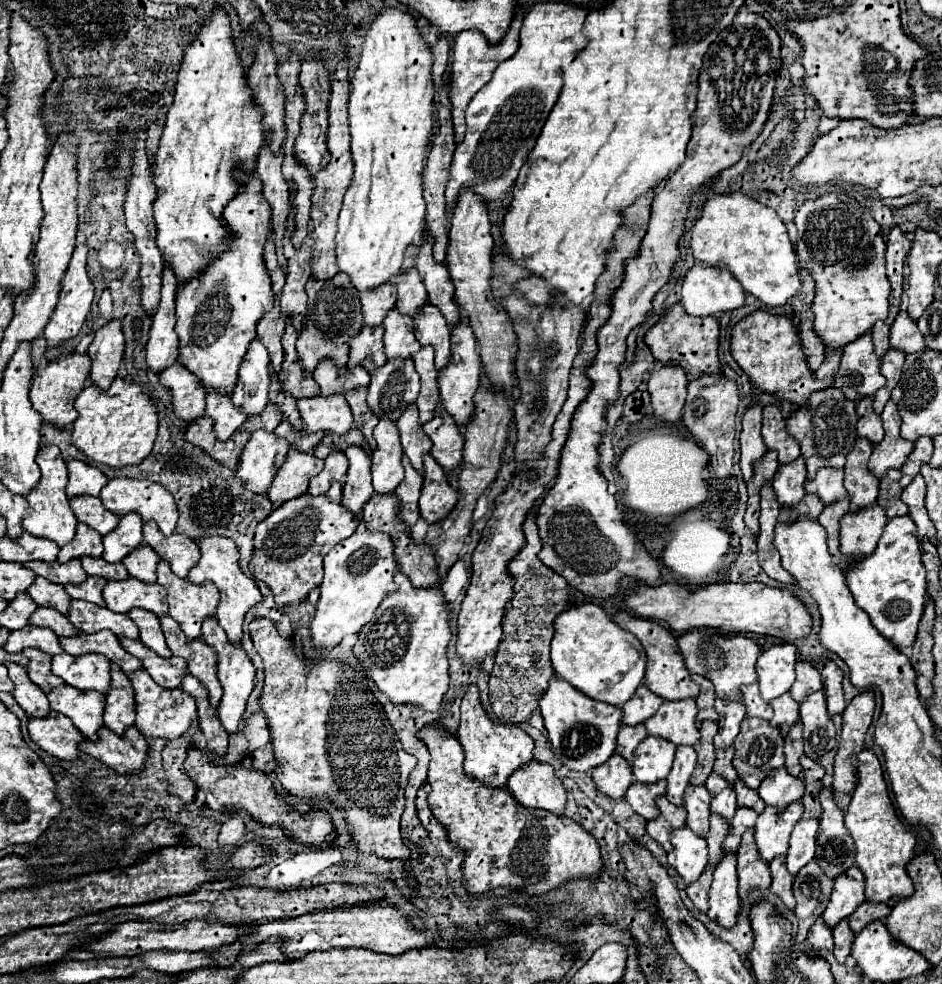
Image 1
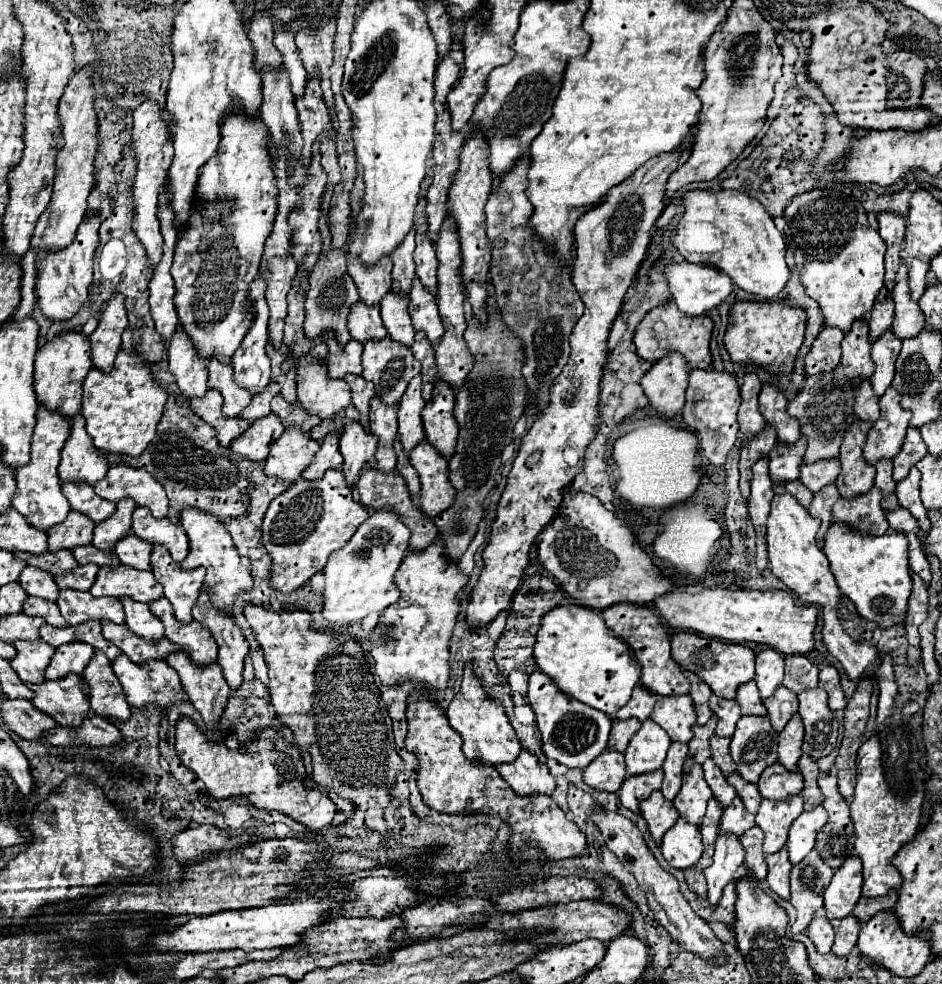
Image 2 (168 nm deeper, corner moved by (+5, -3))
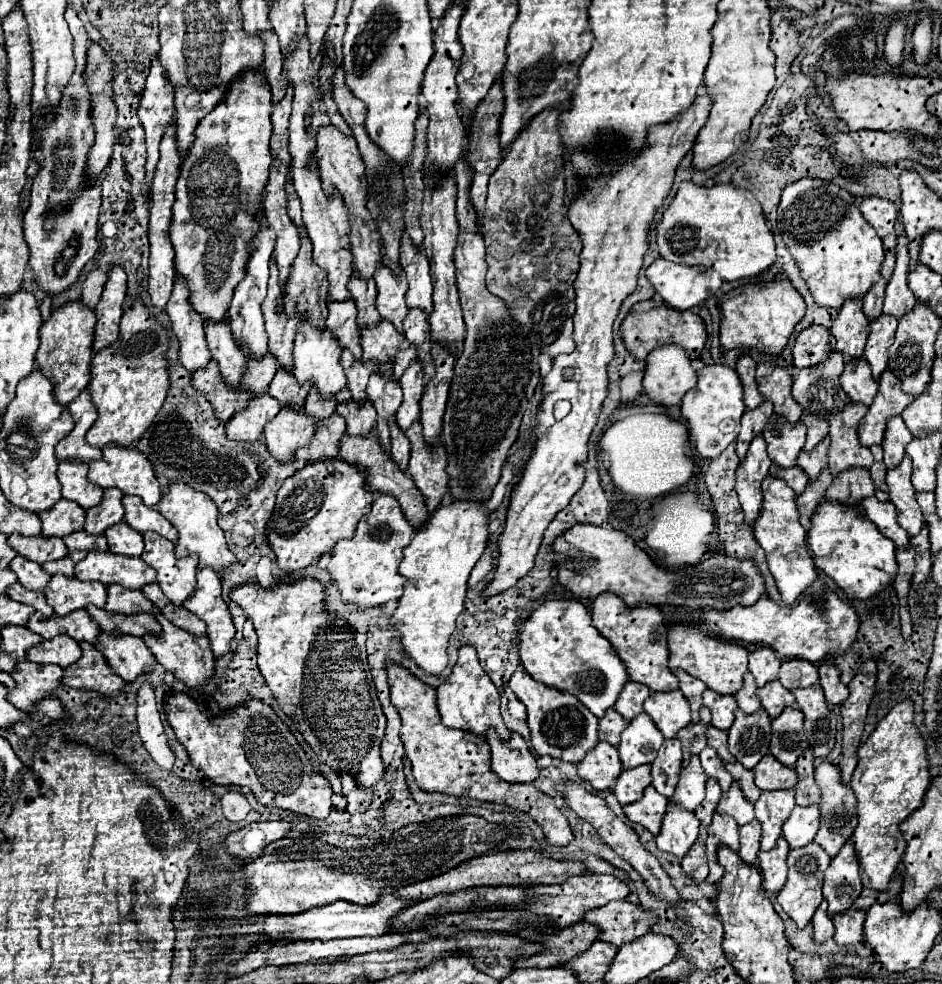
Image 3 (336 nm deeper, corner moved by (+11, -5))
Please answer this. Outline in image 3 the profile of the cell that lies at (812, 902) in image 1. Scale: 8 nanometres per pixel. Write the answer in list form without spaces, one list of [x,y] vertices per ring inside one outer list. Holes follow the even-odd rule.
[[[810,843],[806,847],[790,851],[786,865],[788,865],[788,881],[776,899],[782,905],[782,909],[792,917],[792,921],[798,925],[798,929],[804,929],[822,901],[822,877],[826,867],[830,865],[830,857],[824,853],[824,849],[820,849],[820,845]]]

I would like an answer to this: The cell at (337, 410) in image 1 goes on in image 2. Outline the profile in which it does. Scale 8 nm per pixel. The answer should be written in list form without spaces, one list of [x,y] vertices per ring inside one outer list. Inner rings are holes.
[[[300,359],[298,363],[298,403],[310,415],[328,419],[344,411],[350,403],[352,391],[344,379],[330,379],[328,365],[322,359]]]

